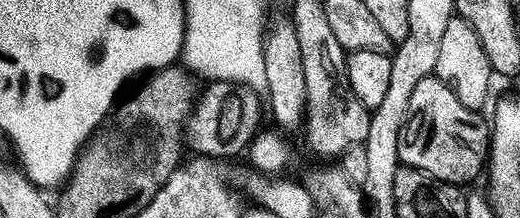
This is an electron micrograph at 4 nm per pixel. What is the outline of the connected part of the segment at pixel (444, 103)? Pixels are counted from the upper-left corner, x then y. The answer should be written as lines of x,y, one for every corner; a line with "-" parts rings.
431,76
420,80
411,93
408,114
398,136
401,163
443,182
474,181
485,169
490,154
490,126
482,115
466,108
440,78

